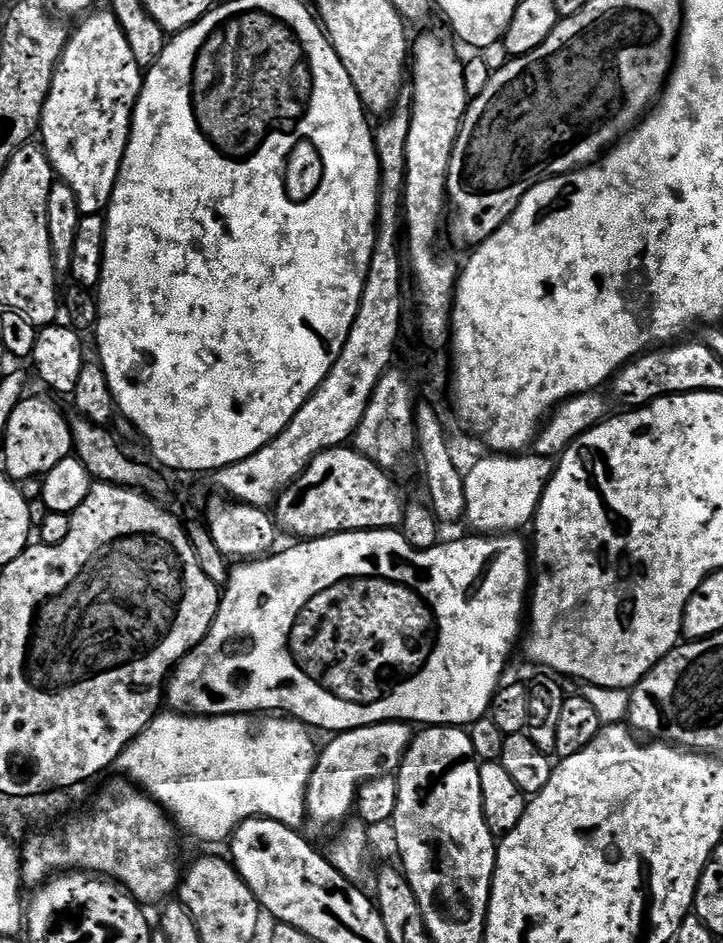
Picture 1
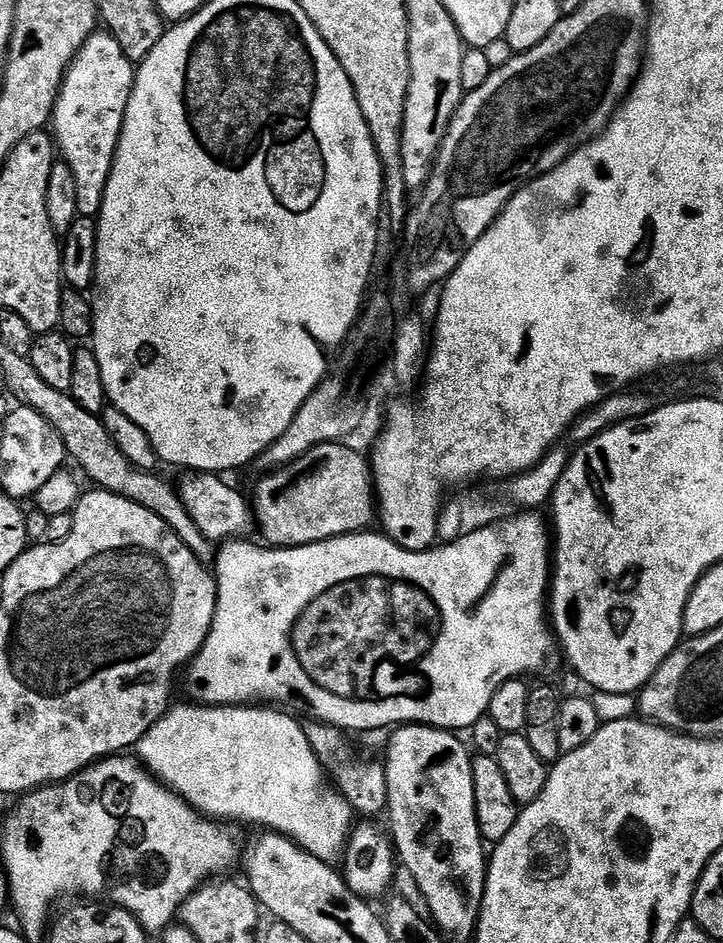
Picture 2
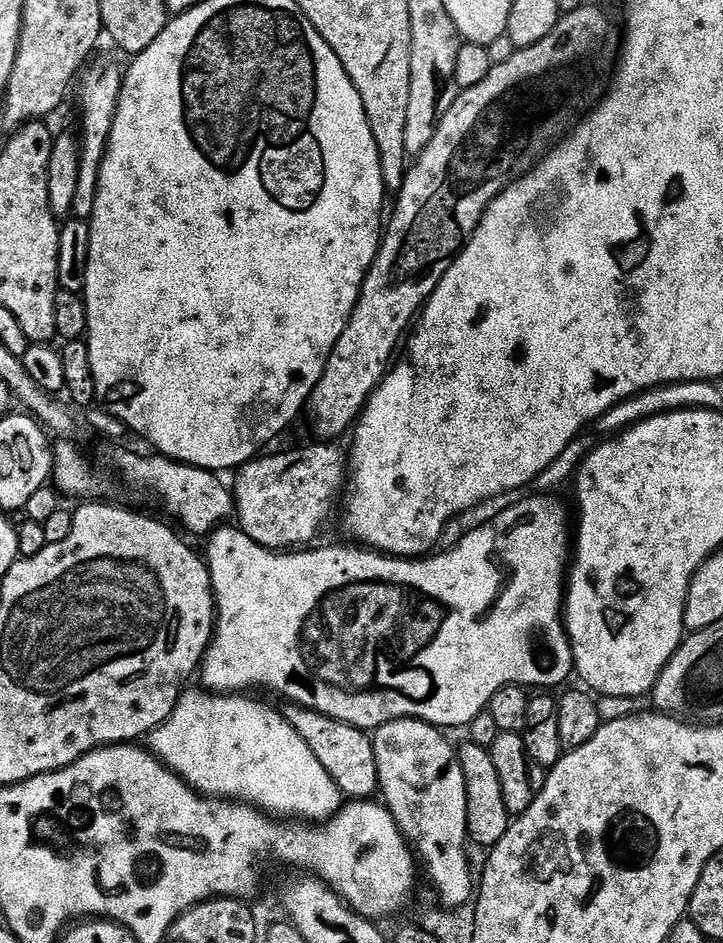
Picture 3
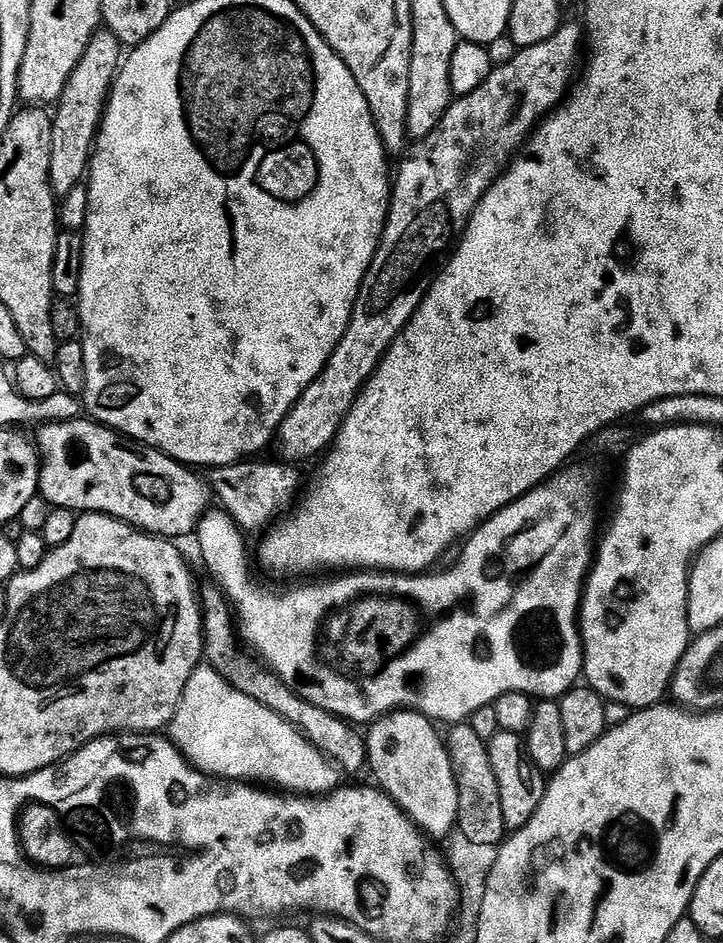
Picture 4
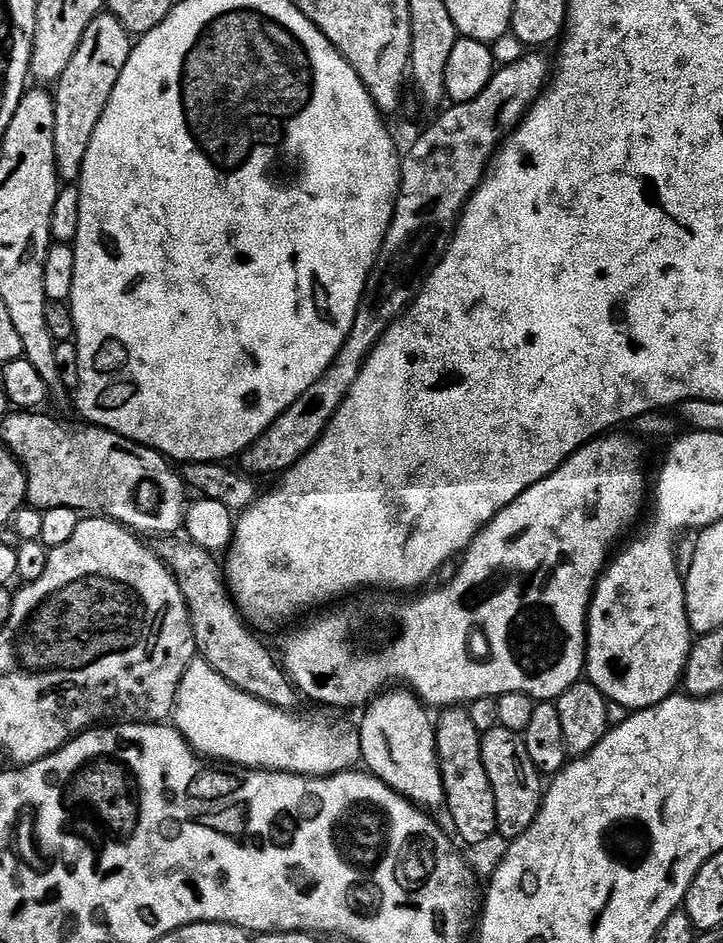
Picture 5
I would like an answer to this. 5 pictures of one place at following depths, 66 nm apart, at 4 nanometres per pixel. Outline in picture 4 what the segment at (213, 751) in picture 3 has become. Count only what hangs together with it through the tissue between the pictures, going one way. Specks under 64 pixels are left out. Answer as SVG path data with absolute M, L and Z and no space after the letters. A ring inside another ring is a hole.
M211 666L198 667L190 674L170 725L170 739L192 767L209 778L255 782L288 794L305 796L327 794L338 784L337 769L298 729L286 723L273 710L268 710L266 706L259 705L246 694L240 693Z

